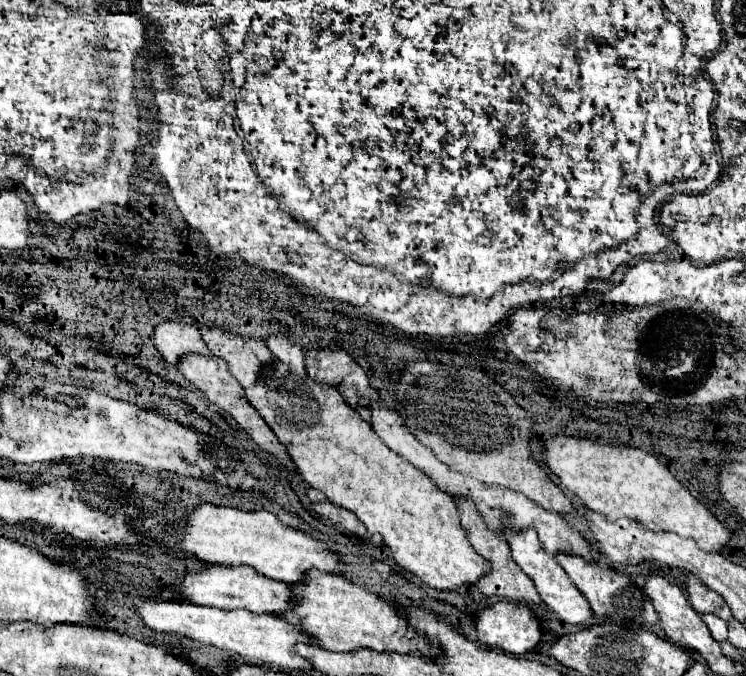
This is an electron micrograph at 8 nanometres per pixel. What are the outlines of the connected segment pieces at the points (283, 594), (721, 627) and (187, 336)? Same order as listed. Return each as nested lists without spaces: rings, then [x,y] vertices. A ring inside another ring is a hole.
[[[212,564],[202,572],[196,574],[188,574],[182,584],[180,584],[182,594],[192,602],[192,604],[202,604],[202,606],[214,606],[214,608],[222,608],[222,610],[248,610],[248,612],[256,612],[256,614],[278,614],[278,612],[286,612],[286,608],[292,602],[292,584],[274,580],[274,578],[266,578],[260,576],[256,570],[246,568],[246,566],[220,566],[220,564]]]
[[[702,614],[702,620],[706,622],[706,626],[708,626],[708,630],[710,630],[714,640],[722,642],[722,640],[728,638],[728,626],[726,626],[724,620],[720,620],[716,616],[710,616],[710,614]]]
[[[160,322],[156,326],[154,346],[172,366],[176,366],[176,352],[204,352],[204,356],[210,356],[200,332],[194,326],[176,322]]]

